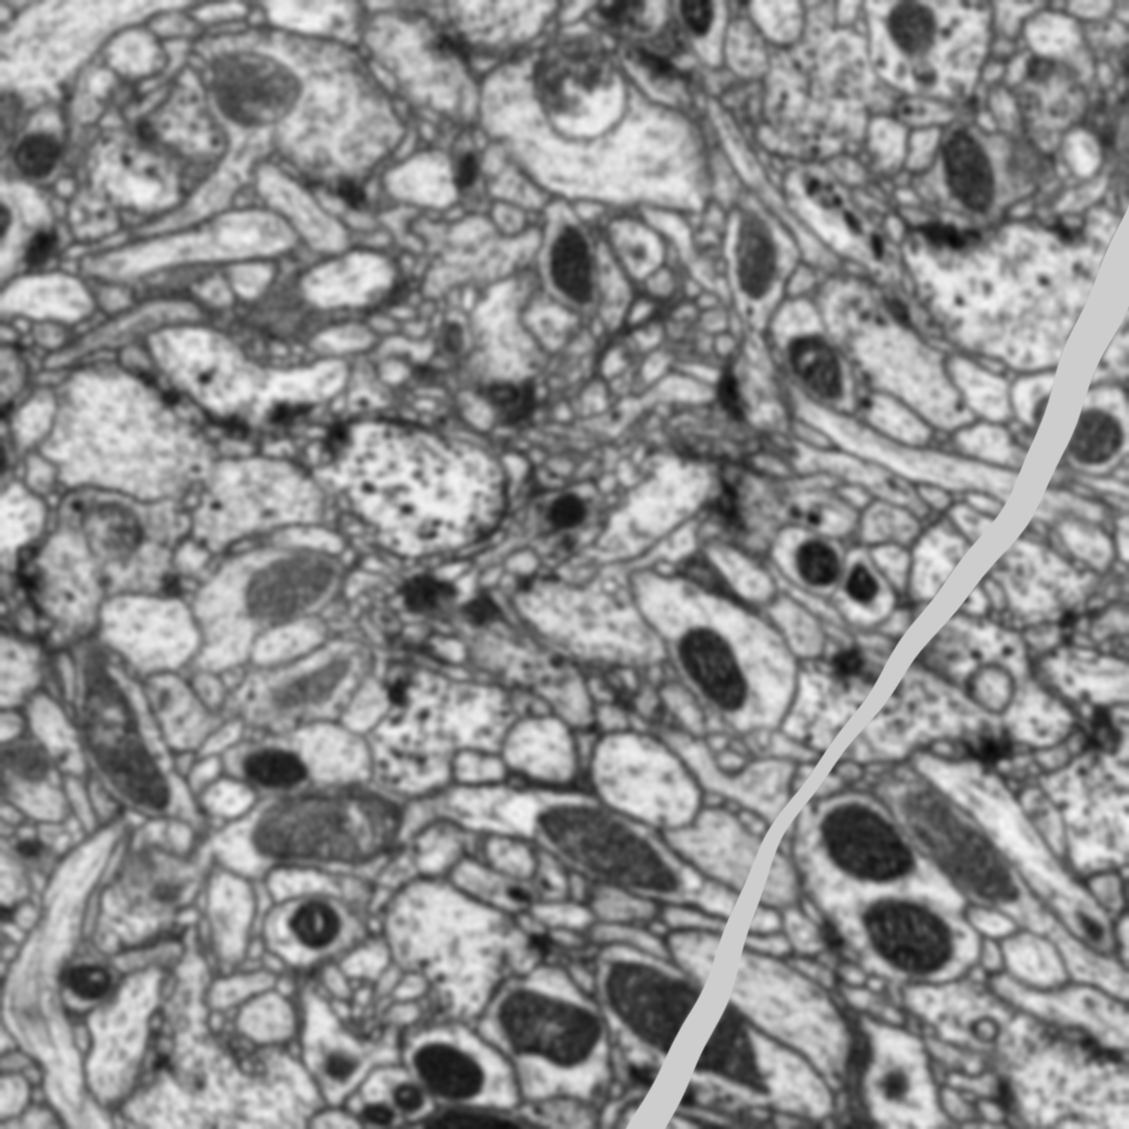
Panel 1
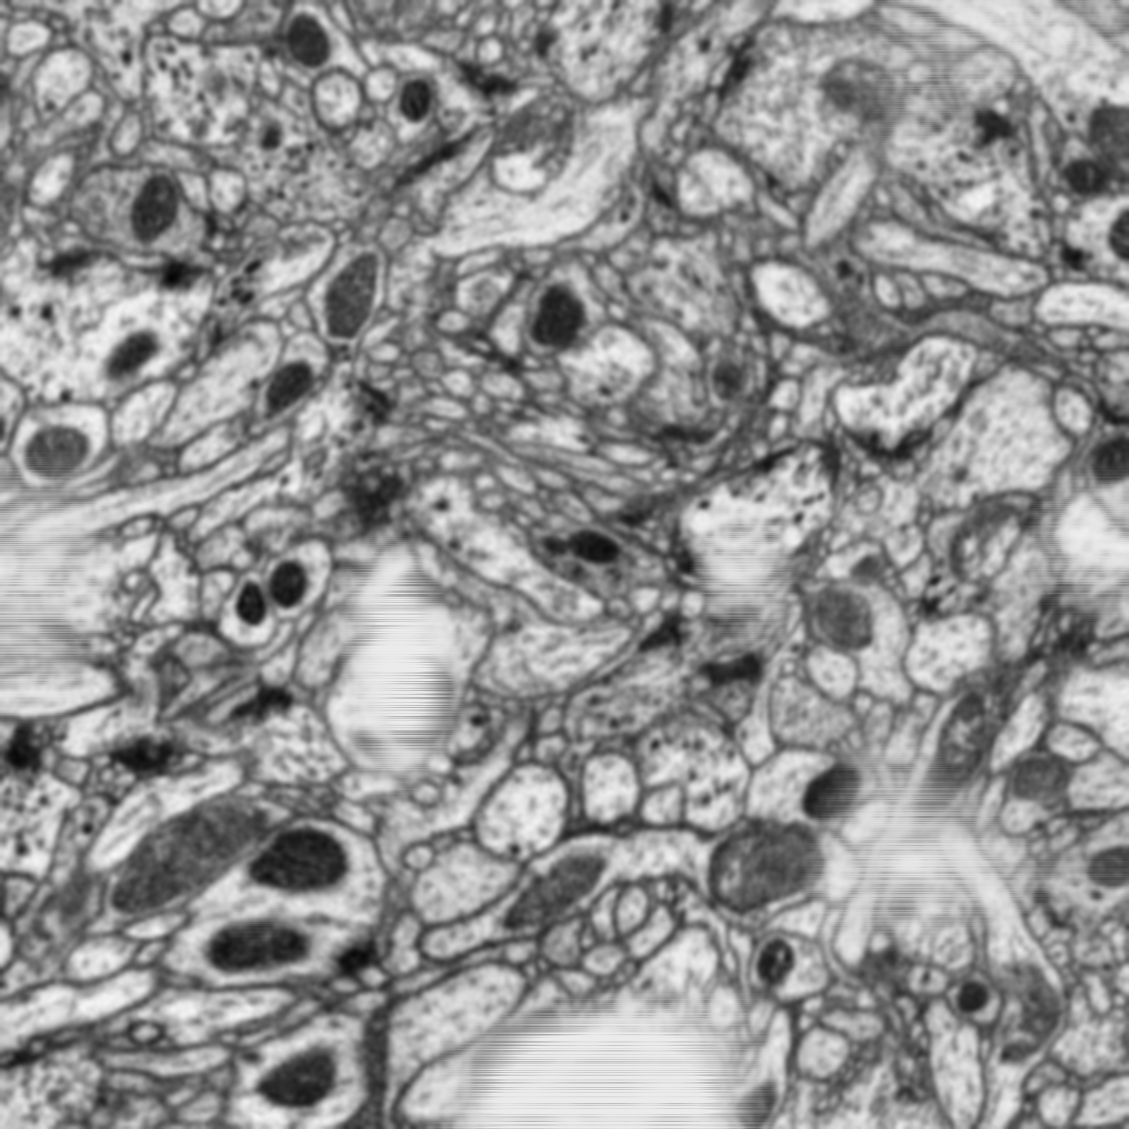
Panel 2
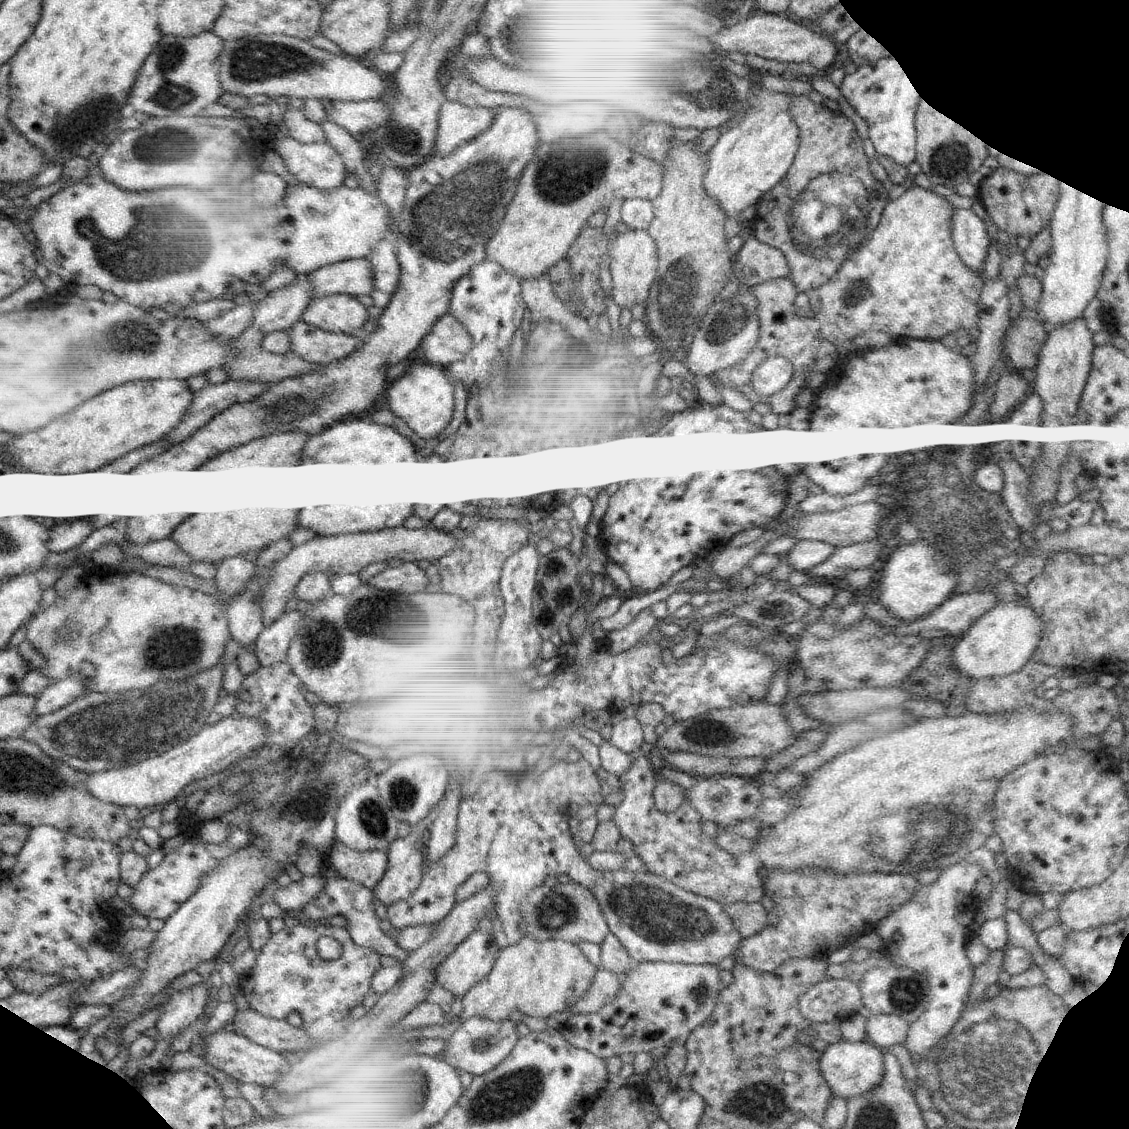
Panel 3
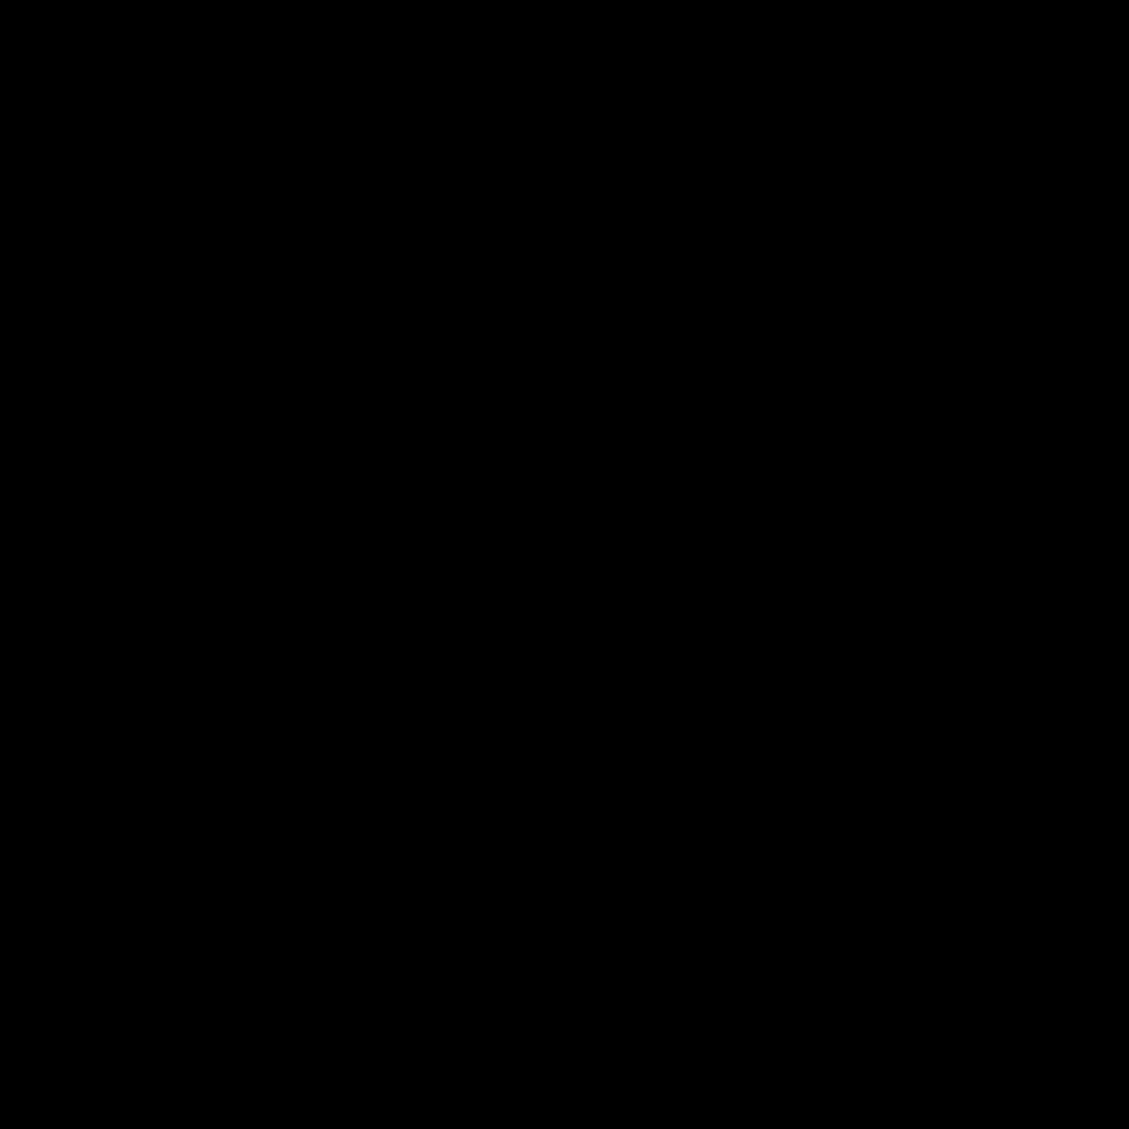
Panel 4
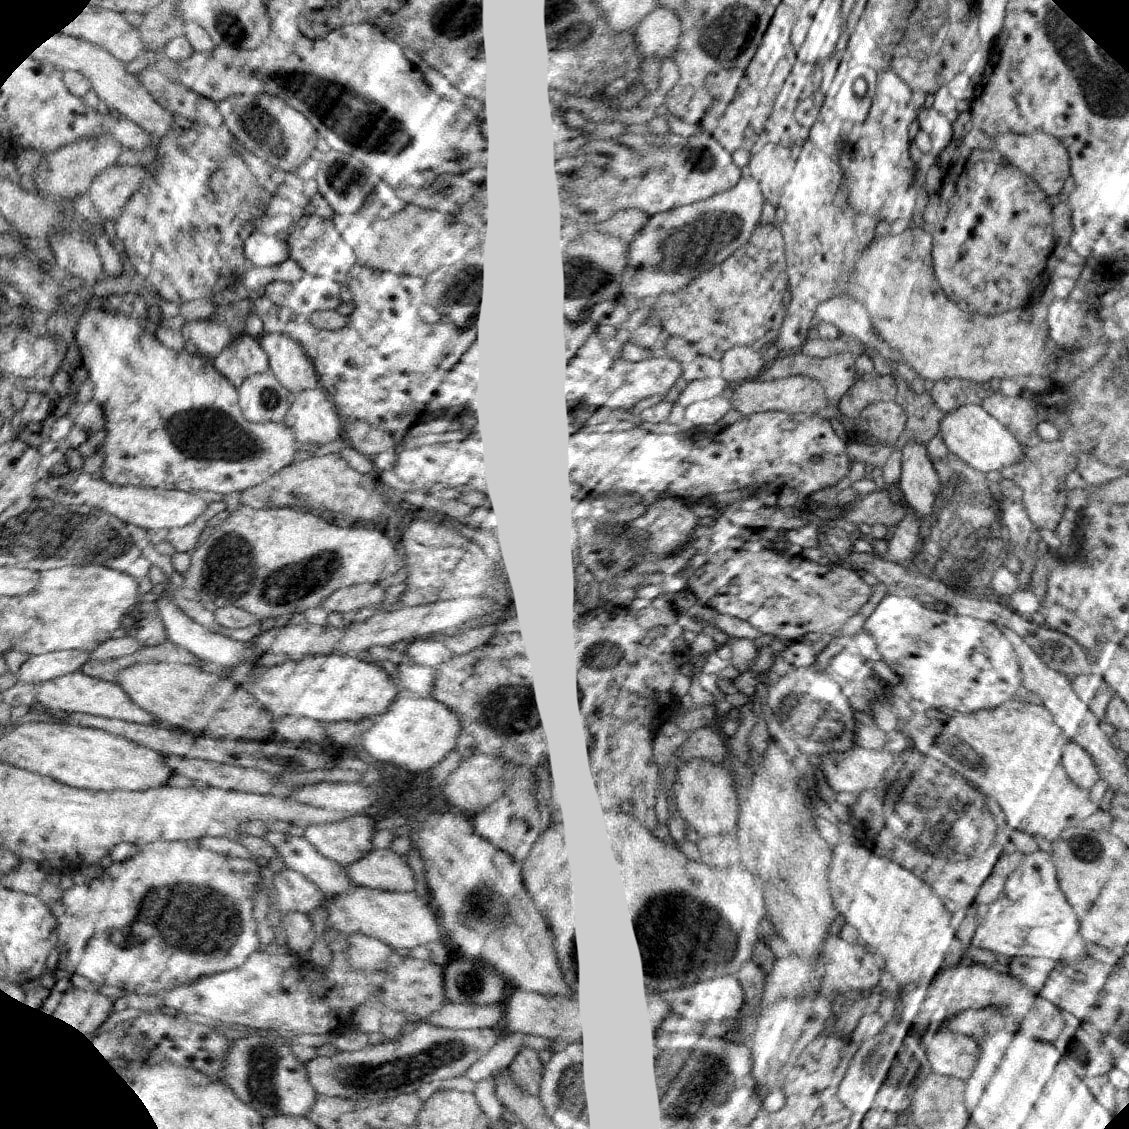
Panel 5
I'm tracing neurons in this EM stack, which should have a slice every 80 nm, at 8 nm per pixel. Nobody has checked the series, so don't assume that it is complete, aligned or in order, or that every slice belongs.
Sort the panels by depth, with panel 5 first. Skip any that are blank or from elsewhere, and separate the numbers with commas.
5, 3, 2, 1

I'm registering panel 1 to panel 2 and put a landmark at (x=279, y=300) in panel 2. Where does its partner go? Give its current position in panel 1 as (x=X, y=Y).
(x=829, y=255)

